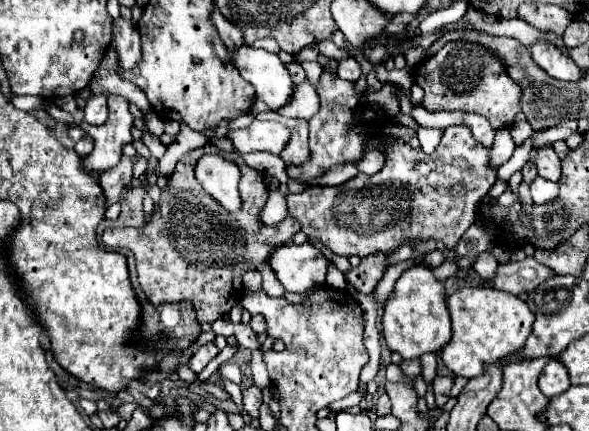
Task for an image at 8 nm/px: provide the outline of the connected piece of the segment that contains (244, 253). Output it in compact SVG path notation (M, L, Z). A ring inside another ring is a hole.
M207 145L183 155L177 163L171 173L169 189L161 193L161 203L155 207L151 221L139 229L105 229L101 239L107 247L127 247L135 253L141 289L153 305L191 301L197 319L201 323L213 323L227 315L231 307L239 303L239 297L243 297L239 291L243 273L259 269L275 245L289 243L291 237L301 231L295 219L283 219L273 227L259 221L267 195L267 181L259 171L247 167L237 153L225 153L215 145ZM207 153L217 153L241 169L239 191L243 209L239 213L221 211L217 201L209 197L195 179L195 163Z

